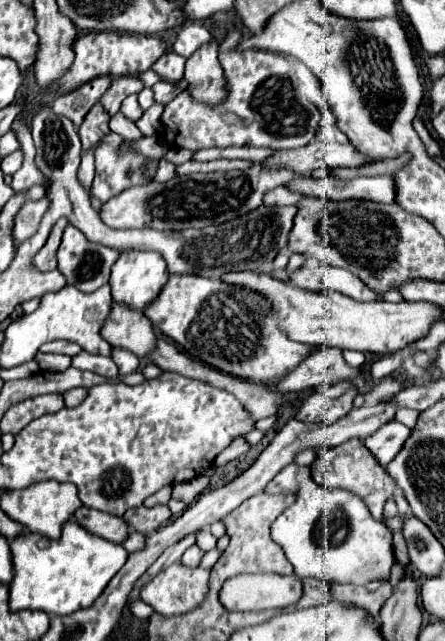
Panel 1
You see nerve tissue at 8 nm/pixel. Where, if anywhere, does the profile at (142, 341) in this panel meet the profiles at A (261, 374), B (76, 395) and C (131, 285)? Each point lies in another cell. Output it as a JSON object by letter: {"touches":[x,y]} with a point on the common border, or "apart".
{"A":{"touches":[150,321]},"B":"apart","C":{"touches":[128,304]}}

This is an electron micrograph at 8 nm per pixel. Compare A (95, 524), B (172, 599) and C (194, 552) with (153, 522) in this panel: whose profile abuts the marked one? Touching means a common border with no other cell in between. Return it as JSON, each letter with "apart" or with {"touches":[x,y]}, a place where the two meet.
{"A":{"touches":[126,522]},"B":"apart","C":"apart"}

